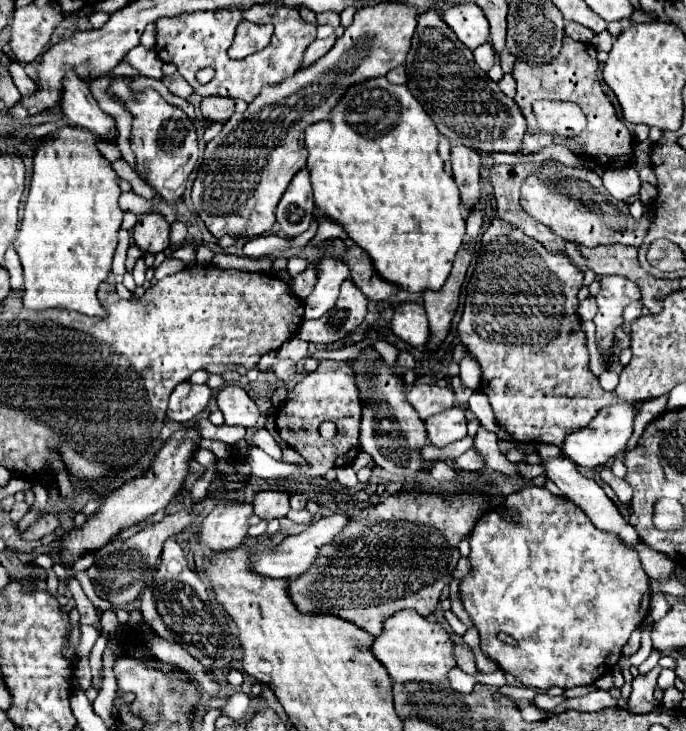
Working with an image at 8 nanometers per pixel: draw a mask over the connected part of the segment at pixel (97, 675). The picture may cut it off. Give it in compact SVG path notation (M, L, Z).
M100 636L90 652L90 668L92 668L92 684L94 686L100 686L102 680L104 680L104 660L102 660L102 654L104 654L104 648L108 644L108 638L106 636Z

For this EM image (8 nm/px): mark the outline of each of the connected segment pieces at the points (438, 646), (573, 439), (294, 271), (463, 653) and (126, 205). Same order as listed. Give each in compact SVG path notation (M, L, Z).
M400 610L384 624L384 632L374 640L374 656L386 666L394 682L448 682L448 672L456 668L454 640L440 622L430 622L414 610Z
M630 402L630 404L616 404L610 408L602 408L602 412L598 412L598 416L592 420L592 424L588 424L586 428L582 428L580 432L574 432L570 436L566 436L562 450L566 452L566 456L580 464L580 466L600 466L604 464L608 458L616 456L618 452L622 452L626 448L626 442L632 436L634 430L634 420L640 412L642 402Z
M300 256L290 258L290 260L288 260L288 274L290 274L290 278L296 278L306 266L308 266L306 258L300 258Z
M456 644L456 660L458 660L458 668L462 668L466 674L476 676L480 670L474 664L474 654L468 646L464 644Z
M124 192L122 200L120 200L120 208L122 210L130 210L136 216L142 216L142 214L148 214L150 210L154 210L160 202L162 202L160 196L154 196L152 200L146 200L146 198L138 196L136 192Z

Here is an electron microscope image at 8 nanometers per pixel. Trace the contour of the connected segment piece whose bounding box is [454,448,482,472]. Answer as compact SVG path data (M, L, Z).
M470 448L466 454L458 456L454 462L456 462L456 468L466 470L466 472L470 472L470 470L480 470L480 468L482 468L482 466L480 466L482 460L478 460L478 456L476 456L476 452L474 452L472 448Z

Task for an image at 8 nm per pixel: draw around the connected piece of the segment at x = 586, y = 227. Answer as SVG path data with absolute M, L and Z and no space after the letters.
M562 164L544 166L538 174L528 176L522 184L520 206L560 238L586 248L596 248L602 244L624 244L638 248L650 226L646 216L634 220L628 212L628 204L612 198L598 174L588 172L586 168L578 170Z

